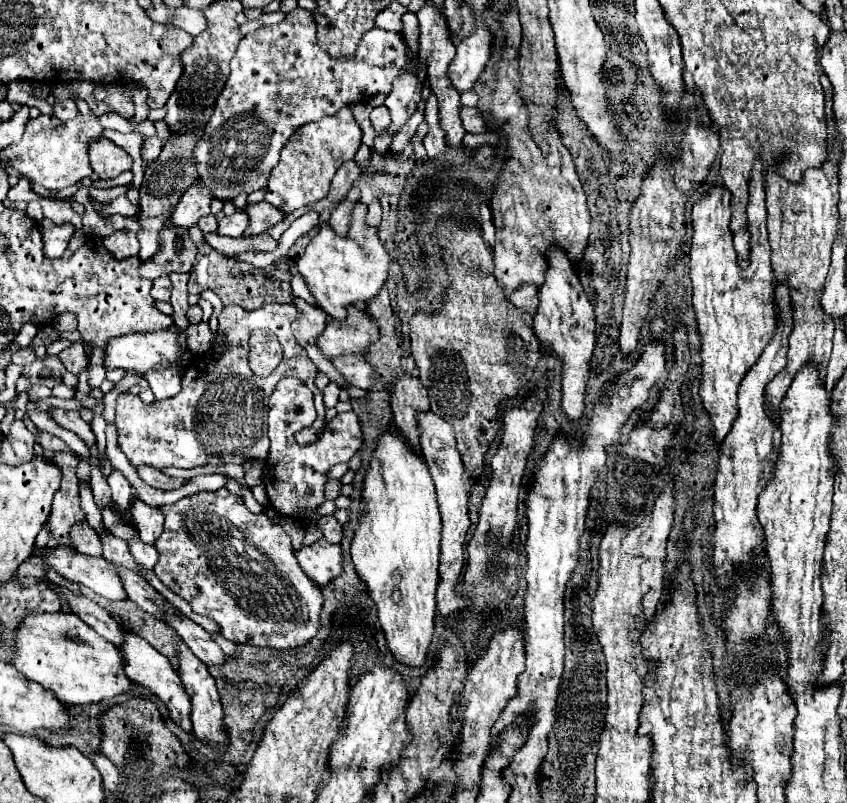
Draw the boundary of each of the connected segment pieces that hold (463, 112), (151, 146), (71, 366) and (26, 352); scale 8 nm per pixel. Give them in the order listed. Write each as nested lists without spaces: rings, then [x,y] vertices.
[[[462,106],[460,108],[460,118],[462,118],[462,126],[464,126],[466,132],[484,134],[488,130],[488,120],[484,118],[484,114],[478,108]]]
[[[152,136],[152,138],[146,138],[146,142],[144,142],[144,148],[142,148],[142,158],[144,158],[144,162],[152,162],[152,160],[156,160],[158,156],[160,156],[160,152],[162,152],[162,140],[158,140],[156,136]]]
[[[72,344],[70,348],[66,348],[62,354],[60,354],[60,360],[62,364],[66,366],[68,372],[72,372],[74,376],[78,376],[80,372],[84,372],[88,368],[88,358],[84,354],[84,348],[80,344]]]
[[[22,348],[22,350],[18,350],[14,356],[12,356],[12,362],[10,364],[28,364],[28,362],[32,362],[32,360],[36,360],[36,354],[30,350],[30,348]]]

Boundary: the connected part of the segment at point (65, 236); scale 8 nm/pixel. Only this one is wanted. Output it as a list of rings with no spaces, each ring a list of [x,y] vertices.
[[[42,220],[40,234],[42,234],[42,242],[44,242],[44,248],[42,248],[44,256],[60,258],[64,254],[64,250],[68,248],[68,240],[74,234],[74,226],[72,224],[56,226],[50,220]]]

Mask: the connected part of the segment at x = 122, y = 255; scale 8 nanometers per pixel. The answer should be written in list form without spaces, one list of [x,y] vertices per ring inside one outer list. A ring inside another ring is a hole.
[[[132,231],[114,232],[112,236],[103,239],[104,247],[117,260],[127,259],[138,255],[138,240]],[[128,238],[134,238],[128,242]]]

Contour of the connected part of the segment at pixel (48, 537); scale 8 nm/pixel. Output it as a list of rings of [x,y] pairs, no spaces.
[[[47,522],[44,524],[42,530],[36,537],[34,546],[35,549],[43,548],[43,547],[54,549],[58,546],[58,543],[56,542],[55,538],[52,536],[50,532],[50,529],[48,528]]]

